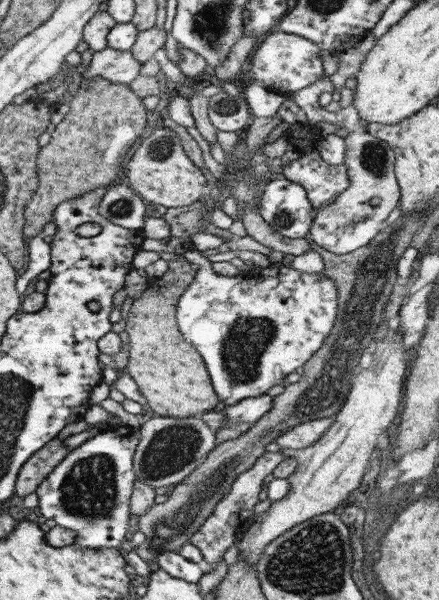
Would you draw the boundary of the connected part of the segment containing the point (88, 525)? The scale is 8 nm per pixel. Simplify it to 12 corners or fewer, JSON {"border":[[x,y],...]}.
{"border":[[109,427],[35,488],[80,548],[119,547],[138,444]]}

